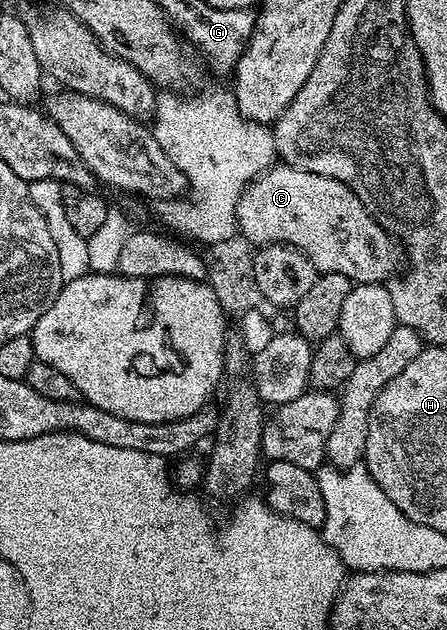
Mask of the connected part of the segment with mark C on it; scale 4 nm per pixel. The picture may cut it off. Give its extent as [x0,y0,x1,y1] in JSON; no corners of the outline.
[236,162,402,284]

